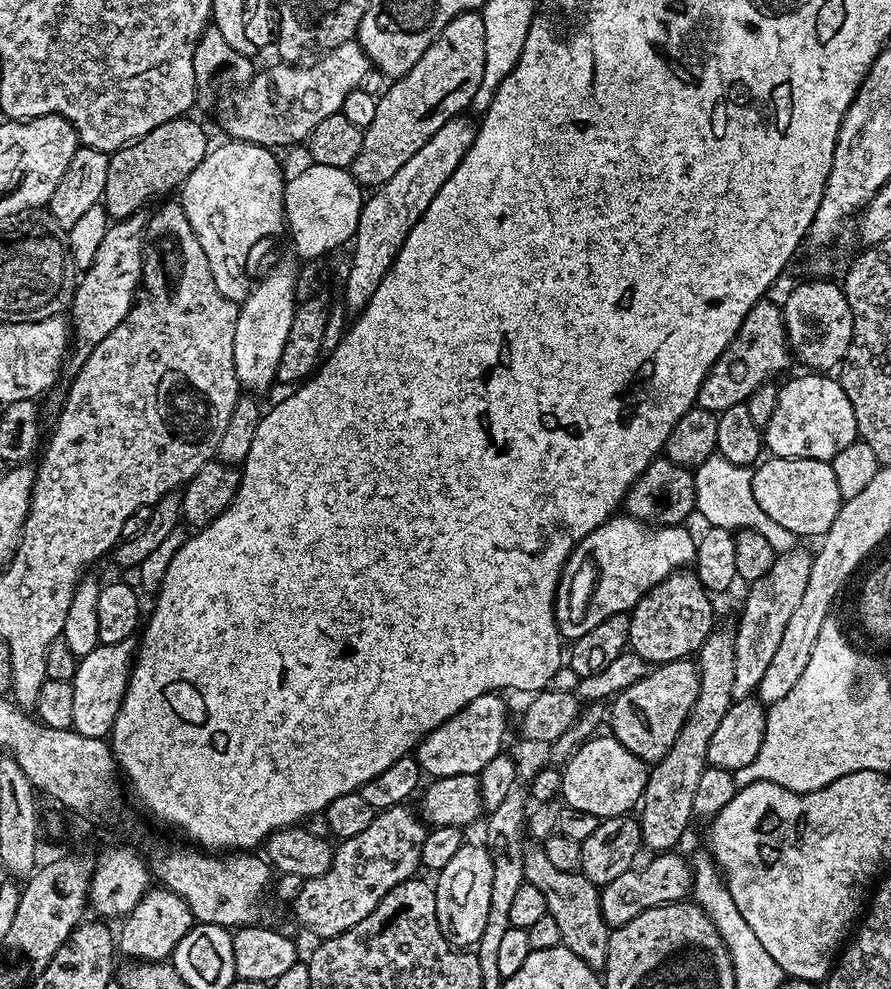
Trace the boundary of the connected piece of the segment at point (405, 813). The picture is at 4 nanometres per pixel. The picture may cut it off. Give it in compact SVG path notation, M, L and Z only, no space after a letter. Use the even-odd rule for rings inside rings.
M402 803L377 811L374 822L370 822L362 834L354 834L354 838L346 838L335 845L332 865L326 874L305 880L296 900L290 904L296 911L298 923L309 924L320 938L342 934L350 930L350 926L362 922L394 886L417 875L426 825L408 807L407 803Z

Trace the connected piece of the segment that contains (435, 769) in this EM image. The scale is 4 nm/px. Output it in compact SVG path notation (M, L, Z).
M487 692L474 702L467 704L458 714L454 714L442 726L438 726L416 745L414 755L420 763L421 773L429 777L461 776L480 773L482 766L490 762L490 758L501 755L504 735L508 732L508 710L504 706L503 695Z

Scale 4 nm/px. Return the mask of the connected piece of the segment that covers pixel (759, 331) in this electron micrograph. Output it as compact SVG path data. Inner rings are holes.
M771 299L758 301L750 314L746 314L728 349L713 362L712 369L706 374L696 395L696 404L699 407L717 414L730 410L730 406L747 402L750 394L758 390L758 386L775 381L779 372L787 370L790 349L784 329L784 313L781 305L777 301L775 304Z

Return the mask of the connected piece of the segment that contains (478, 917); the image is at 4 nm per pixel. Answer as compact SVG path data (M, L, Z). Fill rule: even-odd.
M466 842L437 876L434 887L438 926L453 948L471 949L480 943L482 930L486 930L486 914L490 914L490 881L494 878L490 854L483 843Z

